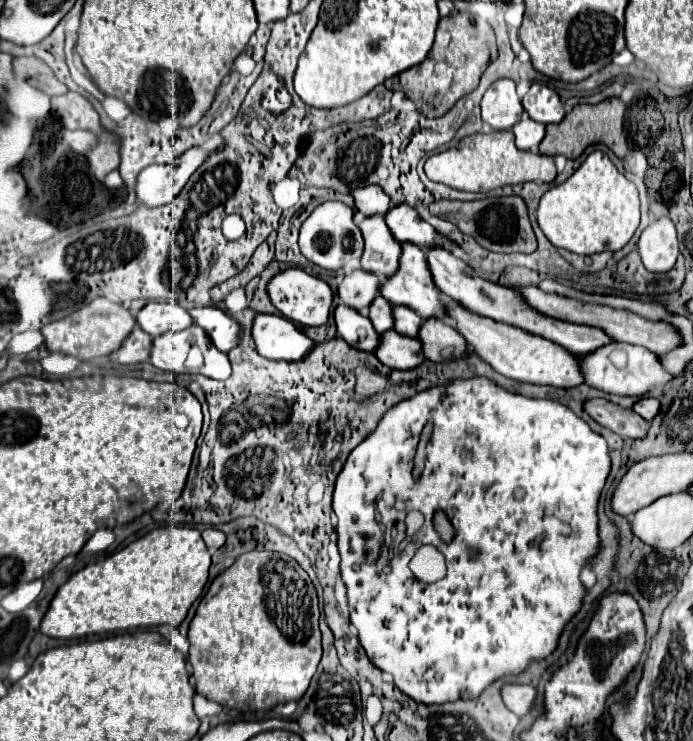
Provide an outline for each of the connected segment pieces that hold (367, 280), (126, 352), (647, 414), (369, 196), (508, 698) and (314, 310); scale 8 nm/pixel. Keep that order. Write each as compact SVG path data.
M354 270L346 274L344 280L338 284L338 298L342 304L364 314L368 310L368 304L378 296L378 288L380 280L376 278L376 274Z
M134 328L128 338L122 342L118 350L114 350L108 360L118 364L138 364L148 360L148 344L152 344L152 338L142 330Z
M642 398L632 406L632 410L638 412L640 416L644 416L646 420L652 420L660 410L660 402L656 398Z
M370 184L364 188L354 188L352 196L354 196L354 204L356 204L358 212L362 212L364 216L372 216L372 212L384 214L392 206L388 196L384 194L384 190L376 184Z
M508 684L504 686L504 704L518 716L532 712L536 700L536 690L526 684Z
M288 268L274 274L266 286L266 292L270 302L276 306L276 310L290 322L296 322L302 326L322 326L330 318L330 310L332 310L330 286L316 276L310 276L302 268Z

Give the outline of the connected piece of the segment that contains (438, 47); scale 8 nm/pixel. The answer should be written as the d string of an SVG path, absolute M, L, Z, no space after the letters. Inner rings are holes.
M452 12L450 16L440 18L436 40L426 60L386 80L384 86L404 92L426 118L438 118L444 116L462 96L470 94L478 86L480 76L496 60L496 56L498 48L492 26L486 20L474 18L472 14Z

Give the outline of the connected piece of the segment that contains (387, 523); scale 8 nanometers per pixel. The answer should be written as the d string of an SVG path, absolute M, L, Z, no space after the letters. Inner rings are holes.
M474 376L474 378L466 378L466 380L450 380L448 384L438 384L434 388L426 388L426 390L414 394L408 400L400 400L392 408L388 408L382 414L376 428L372 430L372 434L368 434L366 440L362 440L350 452L348 460L344 462L342 472L336 478L334 500L332 500L332 510L338 518L336 546L340 552L340 578L346 586L346 592L348 592L350 622L358 630L358 640L360 640L362 648L366 650L370 662L376 668L380 668L382 672L390 672L394 676L394 684L400 688L400 692L404 692L412 700L422 702L422 704L444 704L444 702L456 702L460 698L464 698L464 700L478 698L498 678L518 676L524 670L528 670L528 666L532 666L534 662L548 658L556 650L558 638L564 632L564 626L576 616L576 612L580 610L580 606L584 602L584 596L586 596L586 586L580 582L580 568L584 568L600 550L598 500L600 500L600 492L606 484L606 478L610 474L610 466L612 466L610 448L608 448L604 436L592 432L592 428L582 418L578 418L568 406L564 406L556 400L526 398L526 396L520 396L514 392L506 392L494 380L484 378L484 376ZM428 420L432 420L434 432L428 442L426 468L418 476L414 476L414 462L412 460L414 460L414 452L416 452L422 428ZM394 500L404 500L406 510L420 510L424 514L424 526L422 526L422 532L418 534L418 544L432 544L446 556L448 574L440 582L424 584L424 582L416 580L410 570L396 570L396 574L384 574L378 568L381 546L385 543L386 537L390 536L397 519L401 516L401 513L394 508ZM438 510L446 512L446 516L454 528L454 538L450 544L446 544L432 526L432 518ZM545 515L568 522L574 528L574 534L568 537L552 535L552 543L547 541L550 540L547 537L544 540L543 518Z

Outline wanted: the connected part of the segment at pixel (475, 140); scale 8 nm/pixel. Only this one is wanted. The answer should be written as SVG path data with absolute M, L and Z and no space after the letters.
M510 130L466 136L458 144L450 146L448 150L430 156L424 164L424 170L432 182L440 182L450 188L466 190L466 192L490 192L494 188L508 186L508 184L554 182L556 178L554 158L518 150L514 146L514 134Z

